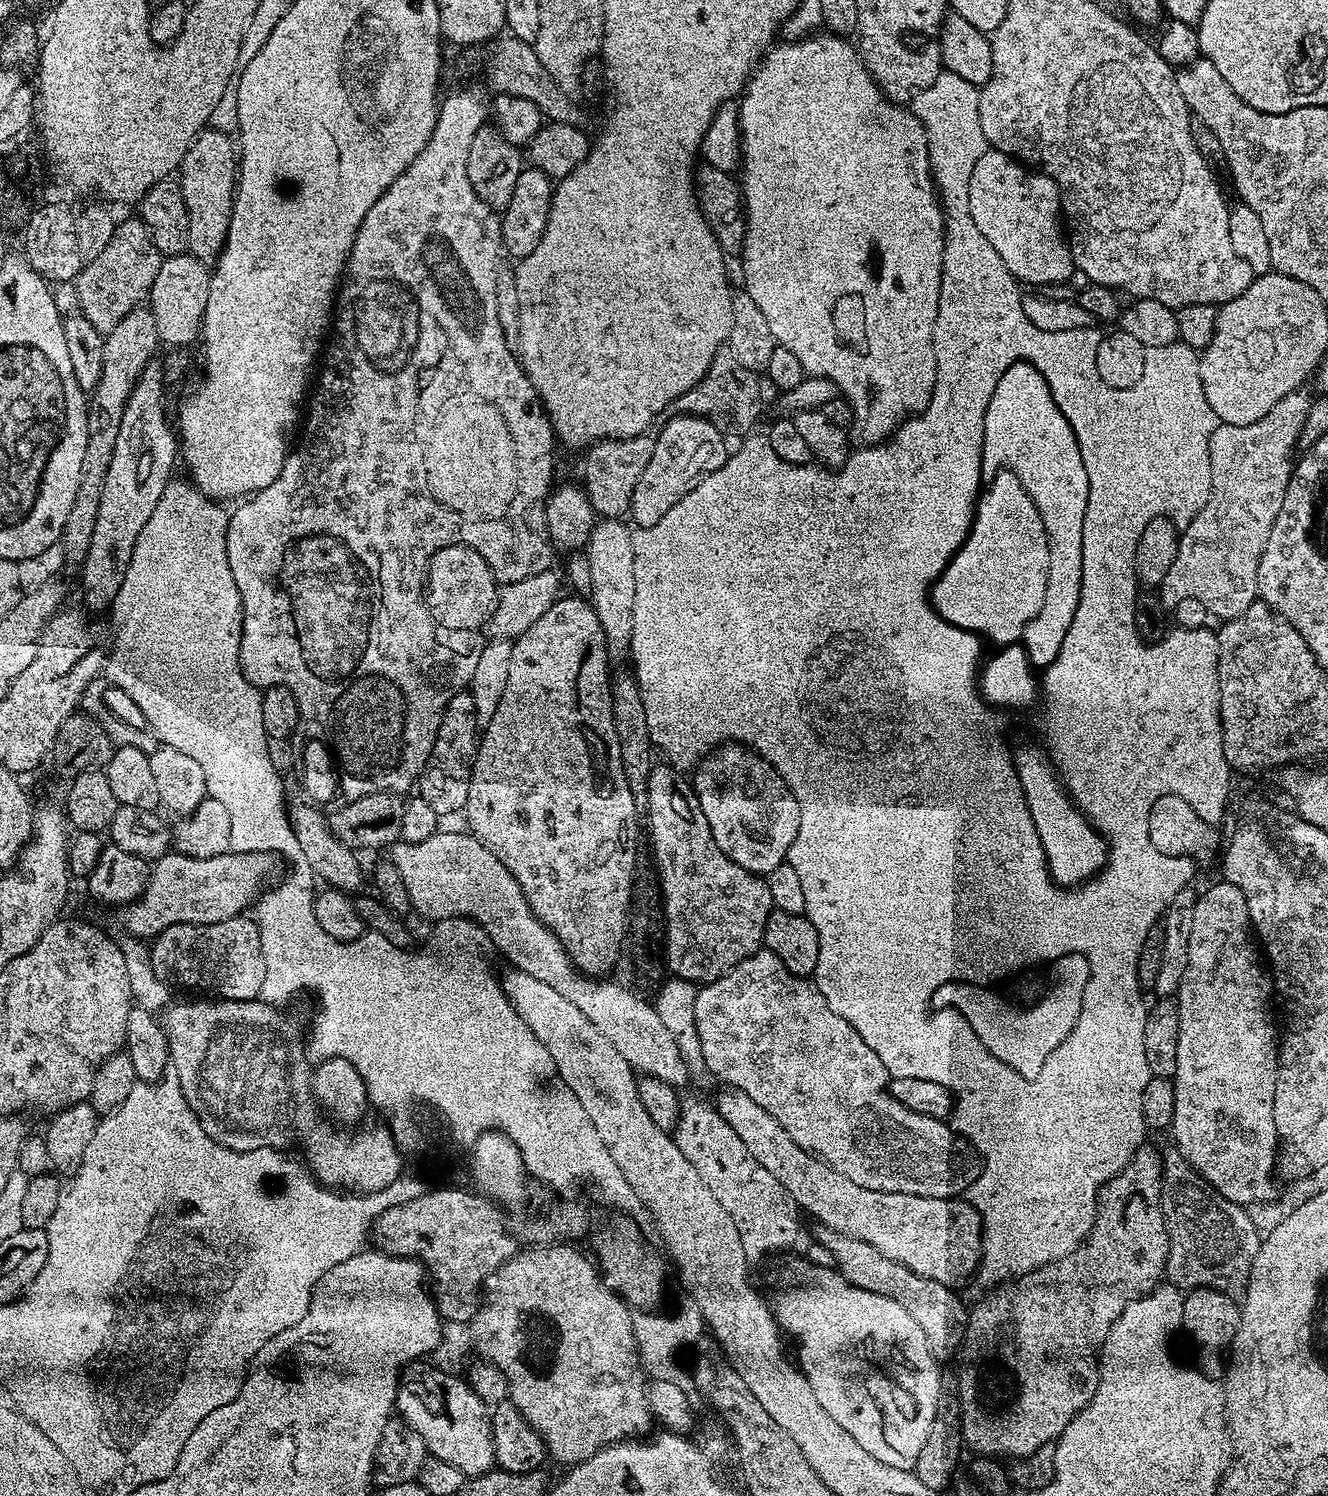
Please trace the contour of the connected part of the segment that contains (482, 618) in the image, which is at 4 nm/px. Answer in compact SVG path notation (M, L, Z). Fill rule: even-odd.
M445 546L442 552L432 552L426 560L420 576L420 604L424 608L424 616L432 622L432 626L440 632L448 632L456 640L486 640L485 628L491 621L494 611L494 592L491 588L497 587L498 581L492 575L490 566L482 554L473 548Z

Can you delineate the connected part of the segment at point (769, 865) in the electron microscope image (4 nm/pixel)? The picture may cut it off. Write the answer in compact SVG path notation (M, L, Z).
M725 742L707 753L699 761L696 770L694 791L702 806L702 814L706 814L706 822L710 822L710 834L714 834L718 850L722 850L722 854L726 854L726 858L730 858L730 862L734 862L742 870L761 878L767 877L779 864L787 861L790 846L798 834L800 811L798 802L785 789L772 765L763 756L739 742Z

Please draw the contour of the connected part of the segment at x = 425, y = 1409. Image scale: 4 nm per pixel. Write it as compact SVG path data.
M435 1366L410 1372L396 1388L395 1411L399 1419L420 1435L435 1459L458 1466L465 1478L483 1476L493 1471L494 1442L489 1405L482 1403L467 1379L459 1375L443 1372Z

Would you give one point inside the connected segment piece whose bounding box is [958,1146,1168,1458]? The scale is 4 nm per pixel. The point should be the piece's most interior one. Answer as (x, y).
(1030, 1365)

